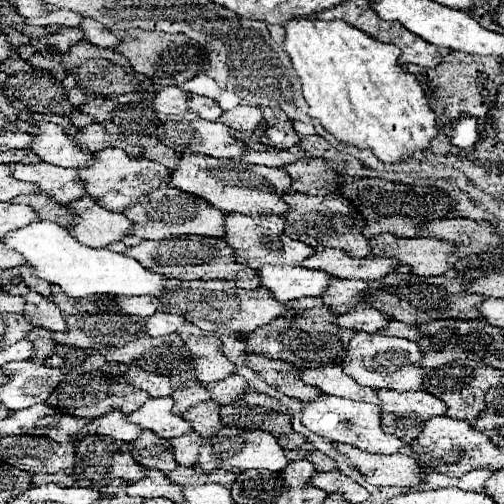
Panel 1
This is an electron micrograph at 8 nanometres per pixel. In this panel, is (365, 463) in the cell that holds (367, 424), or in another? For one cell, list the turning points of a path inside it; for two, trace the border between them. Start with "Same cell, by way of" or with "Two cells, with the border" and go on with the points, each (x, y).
Two cells, with the border (334, 442), (343, 443), (347, 446), (357, 447), (358, 449), (363, 449), (364, 451), (374, 453), (383, 453), (388, 455), (408, 454)

